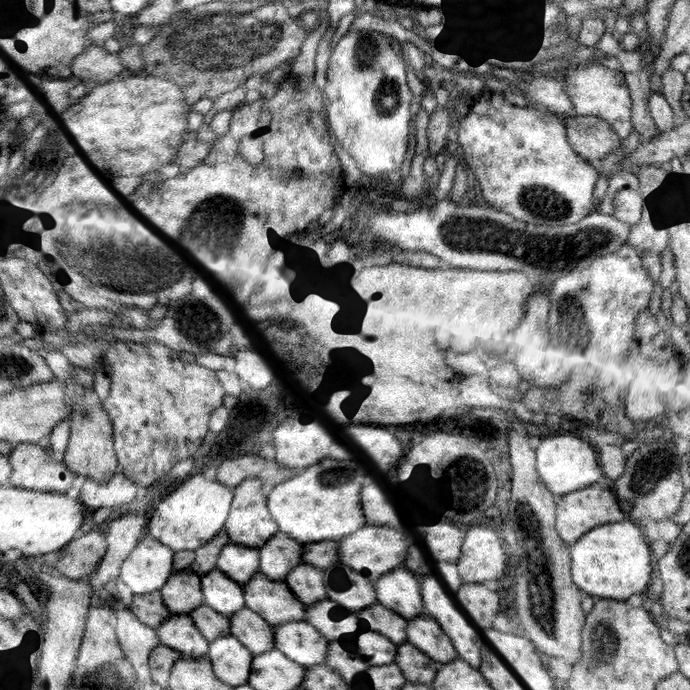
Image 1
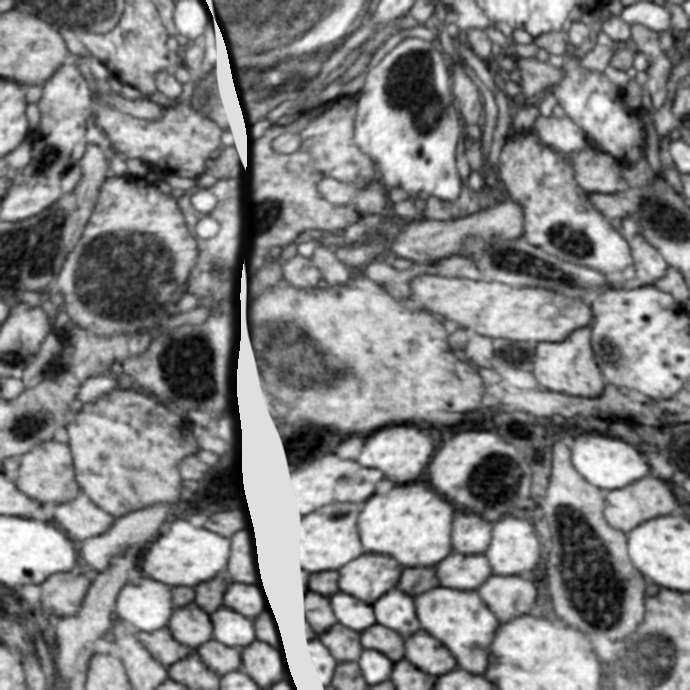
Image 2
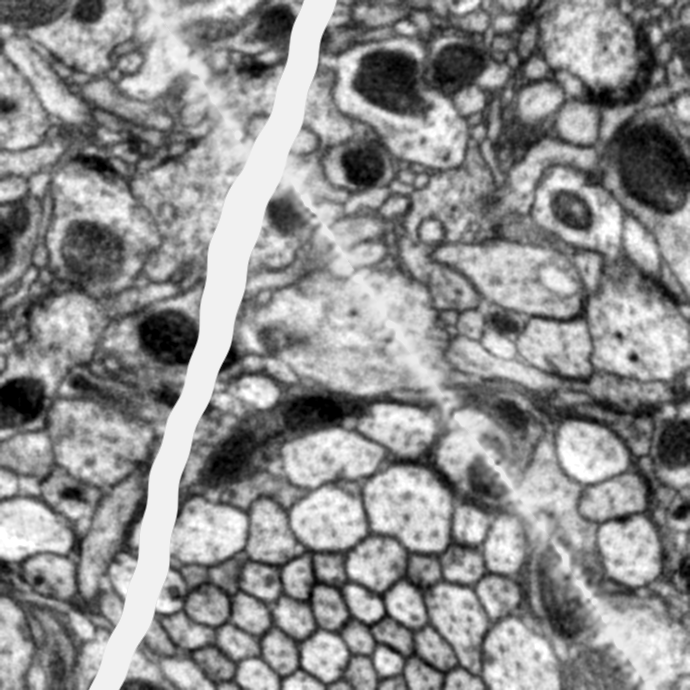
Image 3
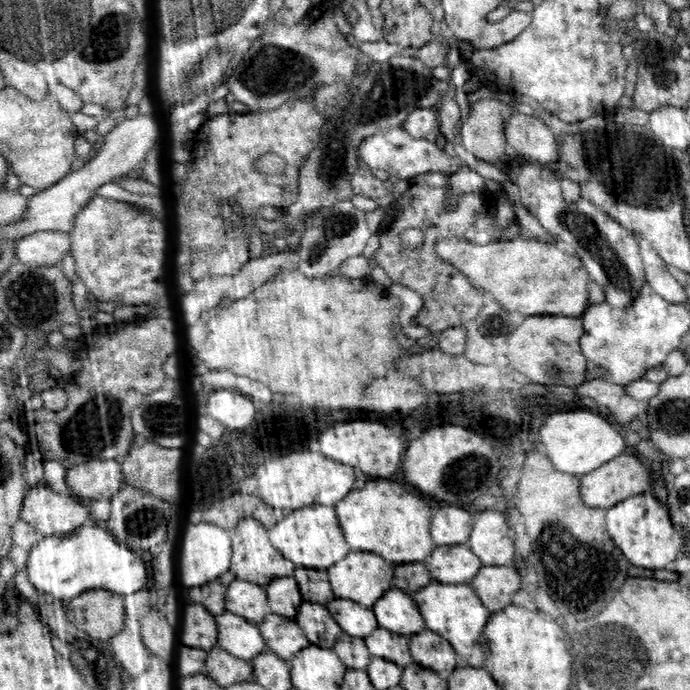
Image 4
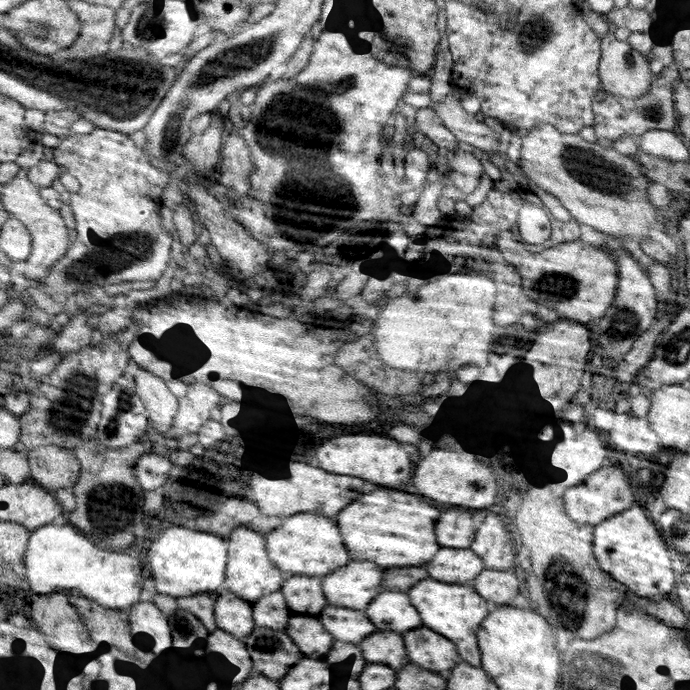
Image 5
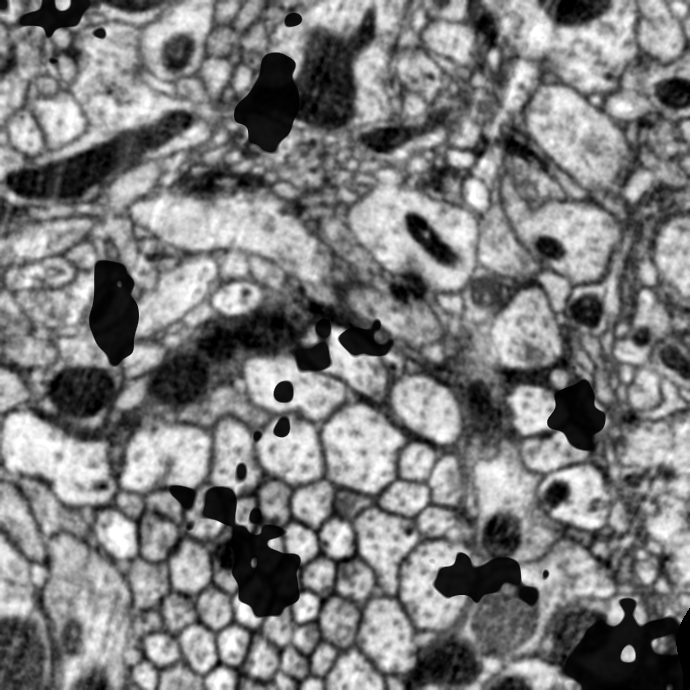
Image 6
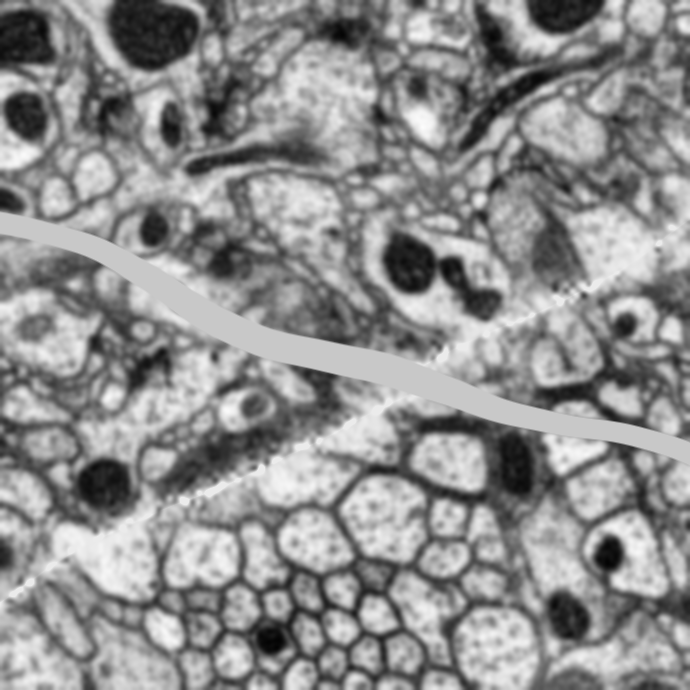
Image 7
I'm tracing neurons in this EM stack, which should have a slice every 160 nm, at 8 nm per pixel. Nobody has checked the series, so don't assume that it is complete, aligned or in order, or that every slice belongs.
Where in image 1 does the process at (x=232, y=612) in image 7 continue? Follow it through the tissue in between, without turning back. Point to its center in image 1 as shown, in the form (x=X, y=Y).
(x=242, y=564)

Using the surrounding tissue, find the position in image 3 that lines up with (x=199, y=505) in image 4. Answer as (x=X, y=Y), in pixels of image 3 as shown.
(x=220, y=487)

